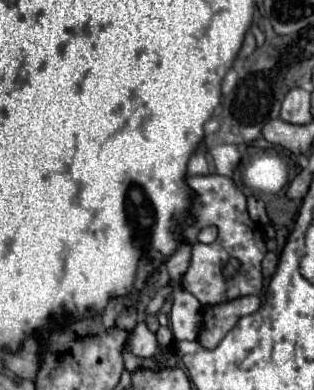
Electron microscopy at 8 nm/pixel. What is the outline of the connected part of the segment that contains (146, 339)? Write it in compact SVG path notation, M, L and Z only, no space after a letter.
M138 322L136 328L132 330L128 342L126 342L126 348L136 354L136 356L142 356L142 358L150 358L154 356L154 352L158 350L158 344L156 344L156 338L154 338L154 332L148 330L146 322Z

